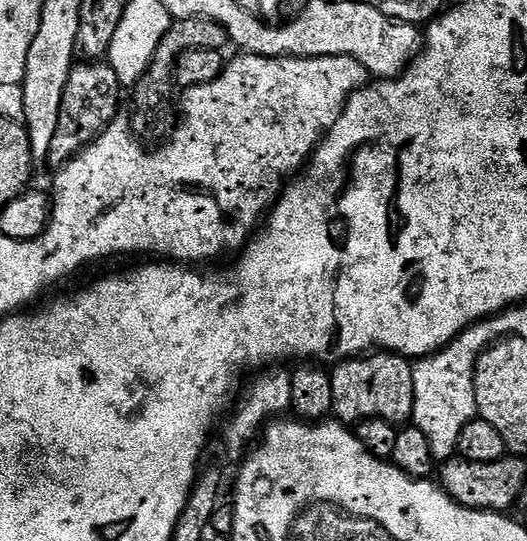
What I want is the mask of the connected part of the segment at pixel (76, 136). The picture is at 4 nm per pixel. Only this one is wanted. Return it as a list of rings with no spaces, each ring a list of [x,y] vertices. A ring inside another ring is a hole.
[[[78,62],[70,69],[60,102],[60,122],[56,122],[56,138],[48,157],[49,163],[61,166],[73,160],[105,130],[111,120],[119,115],[118,99],[123,89],[116,74],[106,62]]]

